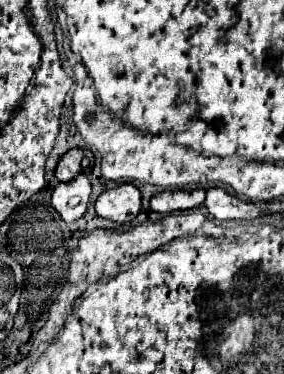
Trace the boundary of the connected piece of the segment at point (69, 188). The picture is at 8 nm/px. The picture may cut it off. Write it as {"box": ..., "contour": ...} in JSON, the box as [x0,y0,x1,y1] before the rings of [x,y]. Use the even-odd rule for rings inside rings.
{"box":[51,172,91,222],"contour":[[[81,172],[71,182],[59,182],[51,188],[51,206],[59,212],[65,222],[73,222],[81,218],[87,210],[87,202],[91,196],[91,182]]]}

